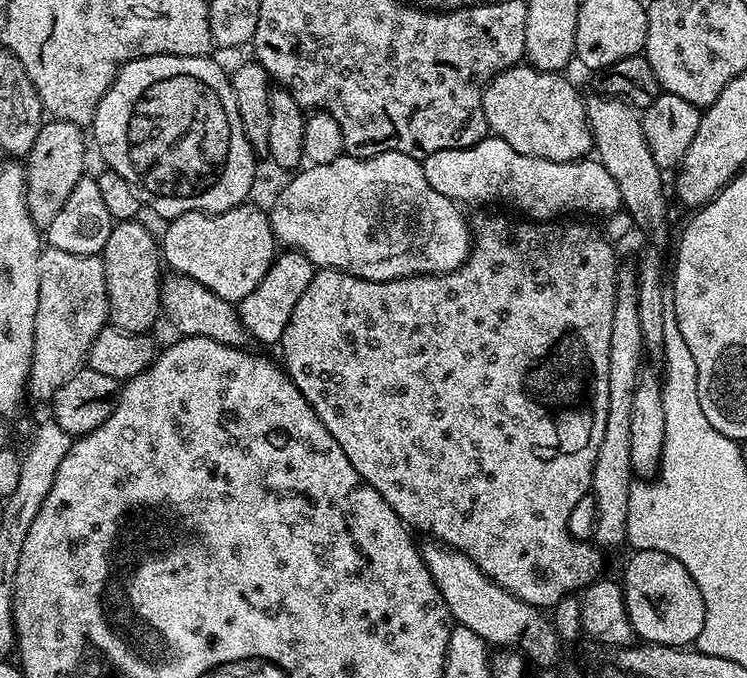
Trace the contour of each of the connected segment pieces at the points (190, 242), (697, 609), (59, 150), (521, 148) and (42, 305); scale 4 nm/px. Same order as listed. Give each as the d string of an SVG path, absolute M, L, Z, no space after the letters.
M252 202L239 204L225 212L187 212L167 221L168 229L162 236L162 260L168 264L173 273L194 278L194 282L202 282L206 290L218 294L218 298L239 302L250 294L262 282L262 278L270 270L272 261L278 255L278 241L268 221L265 209L255 208Z
M636 550L631 554L624 568L622 587L633 633L650 644L669 644L675 648L695 645L702 634L706 606L686 566L658 550Z
M49 119L42 126L42 130L38 130L38 138L34 138L34 146L27 154L26 163L23 165L24 201L30 218L41 230L46 230L50 222L54 222L58 210L66 206L70 190L74 190L74 186L86 175L84 136L80 132L83 132L81 125Z
M520 62L496 73L484 86L484 117L489 133L514 146L518 154L540 156L544 160L553 160L561 164L571 160L583 160L593 151L592 131L588 125L588 115L584 109L586 100L576 93L576 88L560 72L543 72Z
M45 247L38 262L38 314L34 318L34 354L28 375L31 399L51 401L56 391L80 371L92 339L108 323L103 259Z

